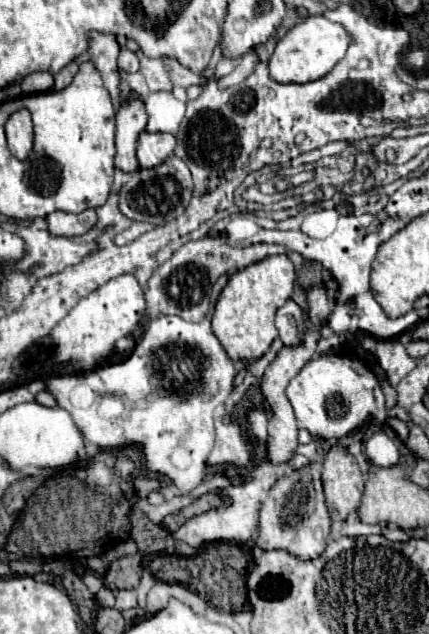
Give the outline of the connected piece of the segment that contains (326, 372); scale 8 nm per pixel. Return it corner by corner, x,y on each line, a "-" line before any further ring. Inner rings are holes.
324,354
316,360
310,360
290,382
290,386
286,388
286,396
292,402
298,428
306,428
312,436
320,436
326,440
344,438
368,416
376,418
376,412
380,424
384,424
388,418
378,378
360,360
348,356

